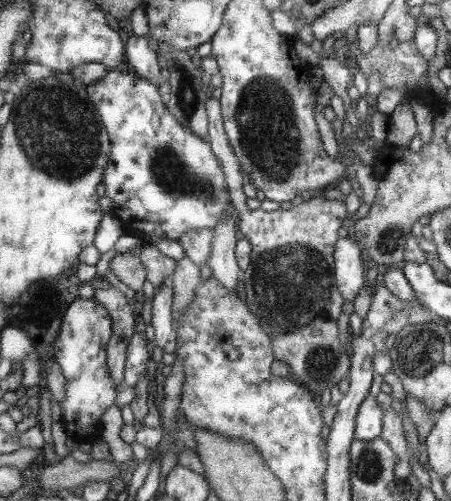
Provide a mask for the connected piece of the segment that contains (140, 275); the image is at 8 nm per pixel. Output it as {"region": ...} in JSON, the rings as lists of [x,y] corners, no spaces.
{"region":[[[131,252],[116,254],[110,261],[110,270],[119,281],[125,283],[135,292],[141,291],[143,283],[147,280],[147,270],[141,263],[140,257],[131,254]]]}

